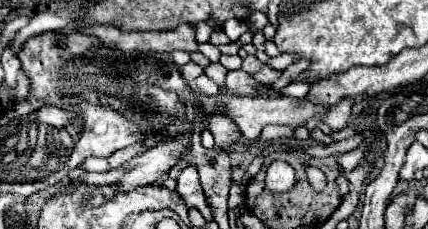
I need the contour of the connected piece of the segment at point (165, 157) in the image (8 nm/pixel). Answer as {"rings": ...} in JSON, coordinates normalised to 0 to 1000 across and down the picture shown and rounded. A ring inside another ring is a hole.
{"rings":[[[432,590],[418,607],[404,607],[395,624],[371,624],[367,642],[343,651],[334,677],[311,686],[306,703],[292,712],[297,755],[259,808],[236,808],[208,869],[199,869],[199,904],[231,904],[245,886],[255,852],[269,852],[273,834],[301,834],[311,817],[334,817],[334,808],[357,808],[371,790],[404,721],[409,703],[442,659],[442,598]]]}

